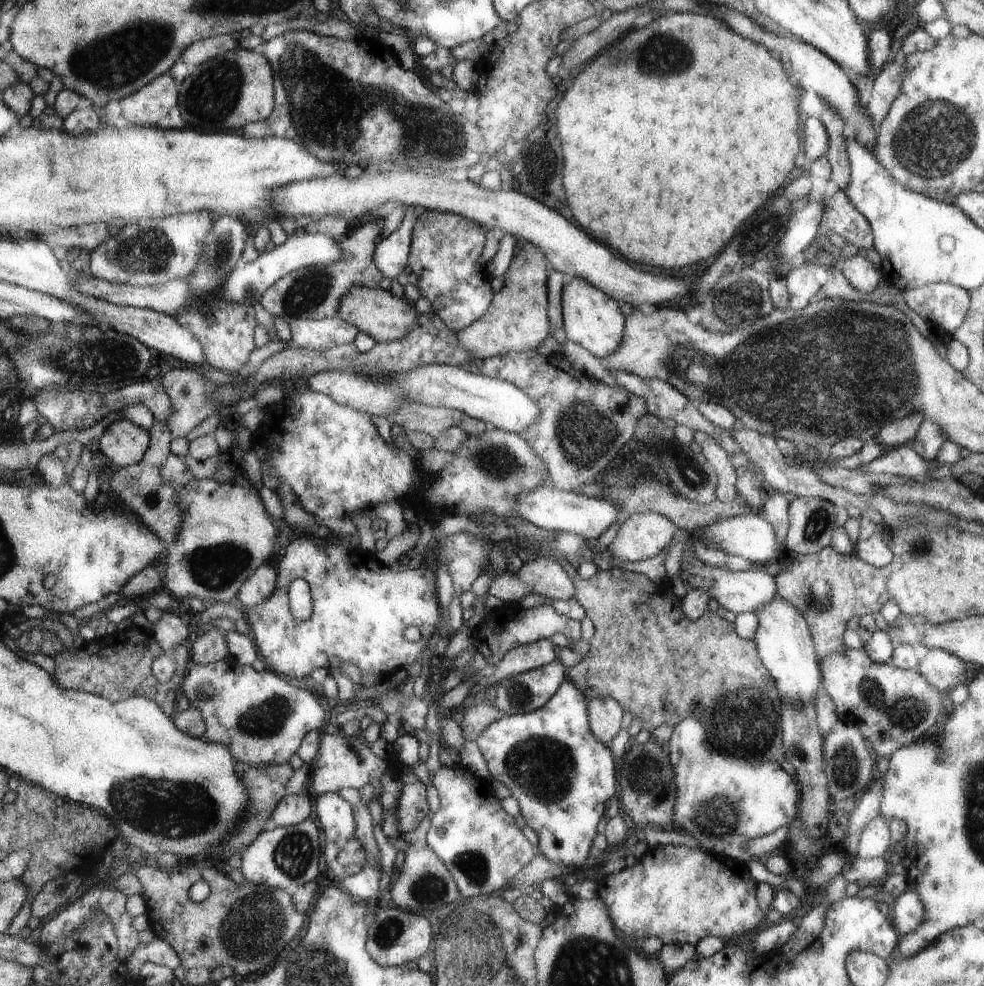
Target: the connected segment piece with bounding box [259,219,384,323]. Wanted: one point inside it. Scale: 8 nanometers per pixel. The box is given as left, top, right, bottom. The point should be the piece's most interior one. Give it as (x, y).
(315, 292)

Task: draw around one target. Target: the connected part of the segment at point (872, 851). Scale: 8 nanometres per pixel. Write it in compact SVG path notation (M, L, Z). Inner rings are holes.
M875 815L862 826L857 837L855 856L860 859L874 859L890 850L888 821L884 816Z

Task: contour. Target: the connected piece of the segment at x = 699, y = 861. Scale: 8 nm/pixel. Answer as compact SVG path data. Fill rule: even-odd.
M667 844L661 846L647 846L644 853L635 861L634 865L624 867L618 872L615 872L615 874L611 873L610 875L603 876L602 879L596 882L596 895L607 907L610 921L615 930L619 930L619 932L623 932L623 934L627 936L635 936L635 938L637 938L637 936L655 936L655 938L661 938L664 945L677 942L679 944L687 943L695 946L695 943L699 942L703 937L731 938L731 936L737 936L737 934L741 934L741 932L753 930L765 916L765 913L757 907L757 901L755 901L756 888L757 883L749 876L745 863L729 858L727 855L707 854L697 847L688 848L684 845Z

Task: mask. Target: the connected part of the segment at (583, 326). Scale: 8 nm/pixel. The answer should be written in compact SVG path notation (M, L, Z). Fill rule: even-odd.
M571 277L564 285L560 294L562 319L560 327L565 332L566 340L571 340L585 348L589 354L601 360L606 354L617 350L620 345L624 325L624 314L619 311L619 303L586 280Z

